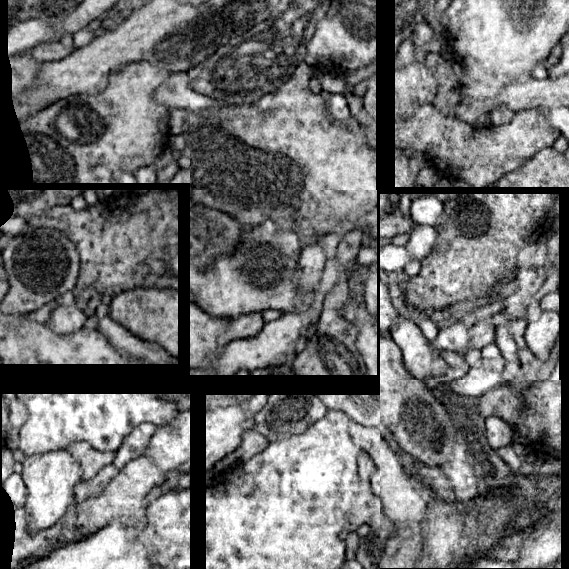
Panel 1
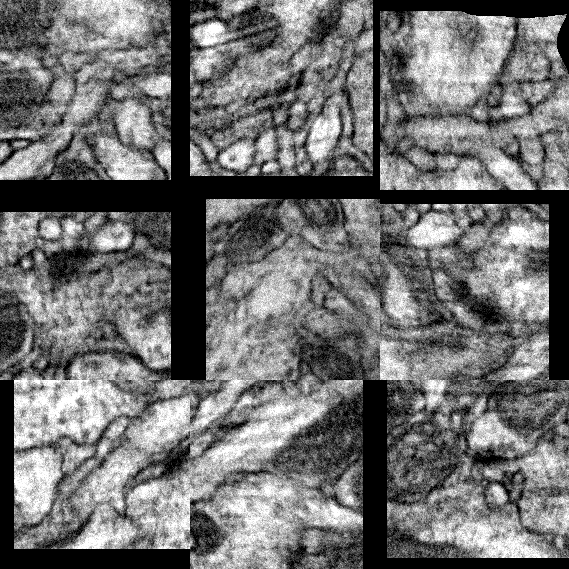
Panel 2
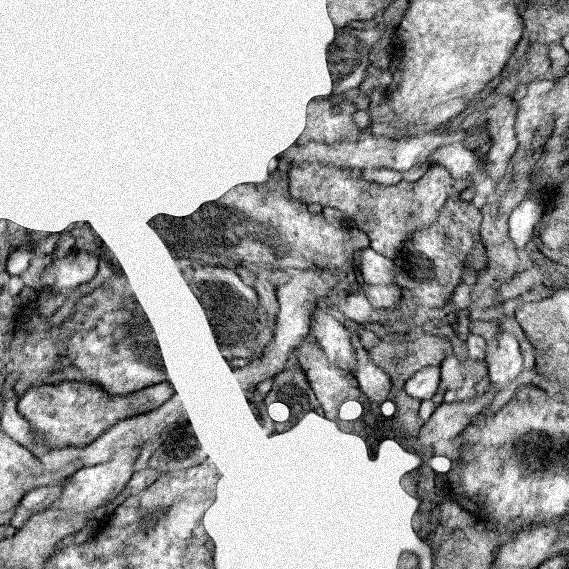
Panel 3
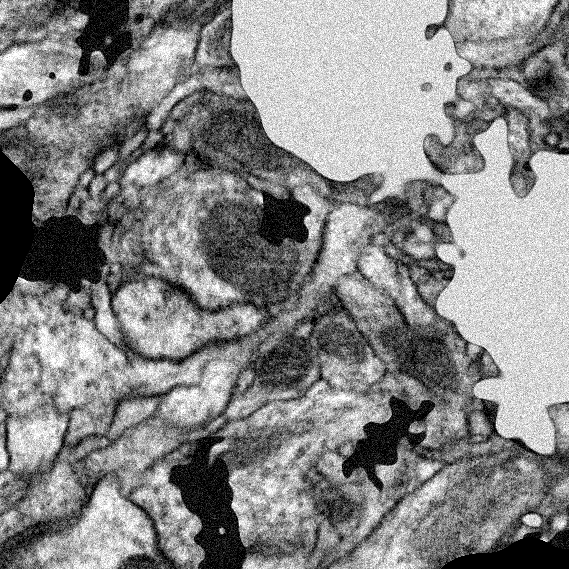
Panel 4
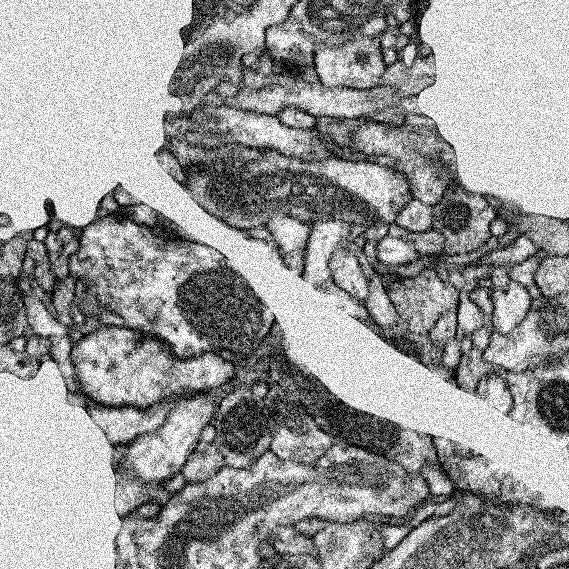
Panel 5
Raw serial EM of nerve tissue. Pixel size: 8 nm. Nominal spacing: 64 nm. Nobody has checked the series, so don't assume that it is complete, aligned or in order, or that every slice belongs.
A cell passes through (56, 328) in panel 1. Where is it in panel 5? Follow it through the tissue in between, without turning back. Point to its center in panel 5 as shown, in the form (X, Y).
(37, 346)

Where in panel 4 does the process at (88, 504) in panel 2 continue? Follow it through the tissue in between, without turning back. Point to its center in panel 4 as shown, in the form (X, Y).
(130, 459)

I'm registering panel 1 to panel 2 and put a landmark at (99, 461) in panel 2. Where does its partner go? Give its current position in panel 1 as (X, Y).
(120, 467)

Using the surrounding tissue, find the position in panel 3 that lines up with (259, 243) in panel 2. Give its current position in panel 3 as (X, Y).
(180, 459)

